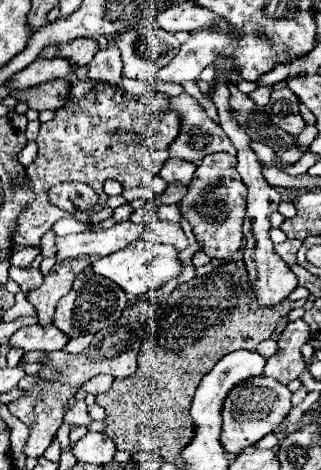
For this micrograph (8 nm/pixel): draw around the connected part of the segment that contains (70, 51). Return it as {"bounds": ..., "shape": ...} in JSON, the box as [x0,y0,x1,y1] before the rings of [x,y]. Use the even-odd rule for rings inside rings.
{"bounds":[40,39,98,67],"shape":[[[74,39],[70,45],[60,45],[60,47],[46,47],[40,57],[42,59],[54,59],[62,57],[68,59],[74,67],[84,67],[92,61],[92,57],[98,51],[98,43],[94,39]]]}

